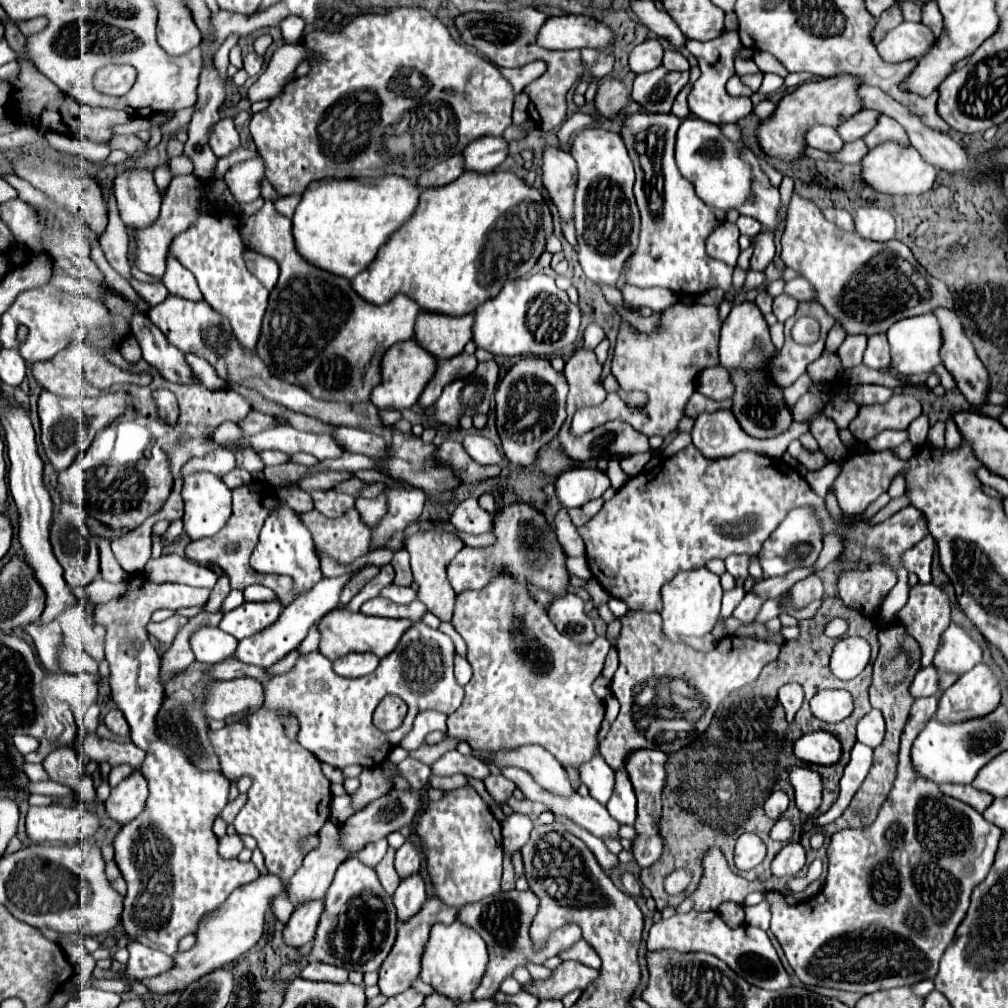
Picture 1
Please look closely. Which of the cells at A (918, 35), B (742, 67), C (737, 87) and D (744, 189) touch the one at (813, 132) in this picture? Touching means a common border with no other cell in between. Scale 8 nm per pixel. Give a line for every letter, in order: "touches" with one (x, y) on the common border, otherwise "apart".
A: apart
B: apart
C: apart
D: apart

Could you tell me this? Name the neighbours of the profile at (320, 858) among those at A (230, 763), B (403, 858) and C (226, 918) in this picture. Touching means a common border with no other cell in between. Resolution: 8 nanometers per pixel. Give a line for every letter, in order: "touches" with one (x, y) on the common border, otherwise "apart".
A: touches (298, 867)
B: apart
C: touches (286, 888)

